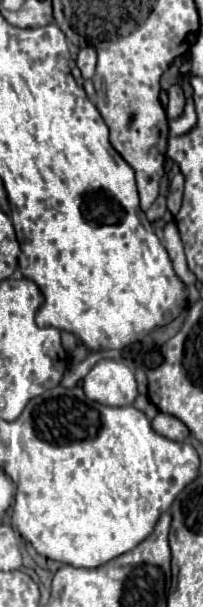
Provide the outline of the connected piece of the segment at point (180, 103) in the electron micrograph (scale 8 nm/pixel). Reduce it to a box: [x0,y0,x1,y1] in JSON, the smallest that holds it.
[166,83,184,119]

